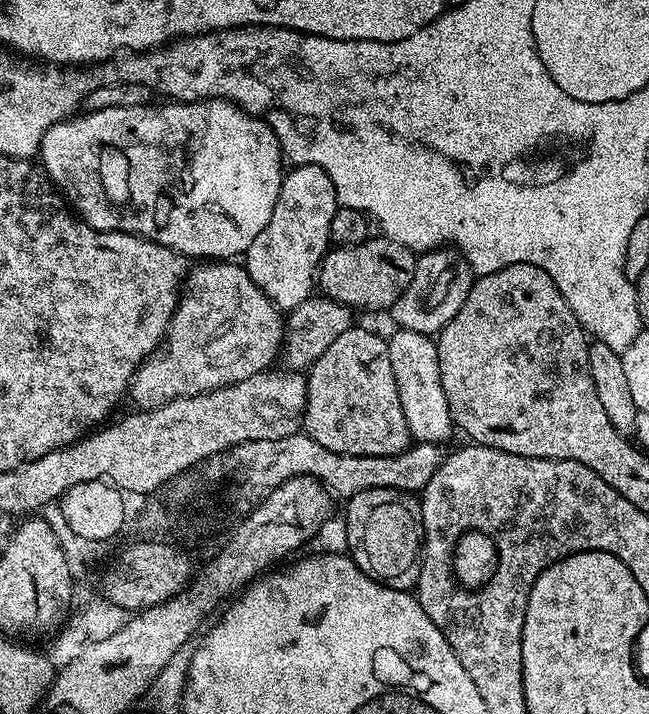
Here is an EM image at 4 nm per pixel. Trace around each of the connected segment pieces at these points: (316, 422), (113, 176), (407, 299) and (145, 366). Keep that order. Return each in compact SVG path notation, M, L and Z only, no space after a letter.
M353 326L346 334L338 334L330 346L307 369L306 406L302 417L303 431L318 446L351 456L396 456L410 446L406 414L402 414L402 402L398 399L398 386L394 382L394 370L390 366L390 350L387 339L376 332Z
M190 100L187 102L164 102L161 108L148 108L152 106L141 106L138 108L110 108L102 109L97 112L85 111L84 116L81 114L73 115L71 118L61 120L58 124L53 124L52 128L46 132L40 143L40 151L38 153L39 163L42 165L48 179L62 193L65 201L74 209L75 215L79 216L85 224L89 224L94 230L99 232L129 232L135 236L141 236L147 240L158 242L162 246L166 246L170 250L180 253L185 258L193 258L192 256L204 256L200 258L236 258L247 252L250 242L254 242L254 238L258 238L258 234L262 234L262 230L266 230L266 222L270 222L270 214L274 214L274 202L278 202L278 190L280 184L284 181L286 171L286 157L280 150L280 143L274 134L274 130L269 126L267 119L259 116L251 116L236 107L230 100Z
M436 246L430 252L419 253L410 286L402 290L398 302L391 306L393 325L396 328L418 330L427 336L440 333L448 325L450 318L454 318L454 314L462 310L462 302L466 302L466 294L470 294L473 279L472 268L451 246Z
M204 262L201 268L193 267L183 285L182 295L168 324L164 343L140 365L130 385L130 400L137 409L157 408L171 400L190 398L213 392L231 384L254 378L254 374L269 371L272 362L281 355L285 321L281 309L262 294L240 262Z

